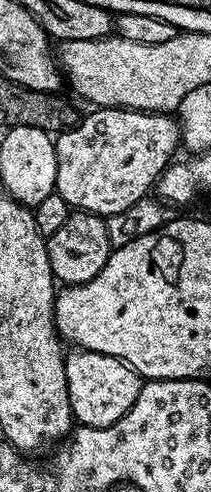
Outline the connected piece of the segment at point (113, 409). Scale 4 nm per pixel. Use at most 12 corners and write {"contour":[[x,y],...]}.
{"contour":[[65,354],[73,416],[114,425],[139,399],[143,378],[111,355]]}

